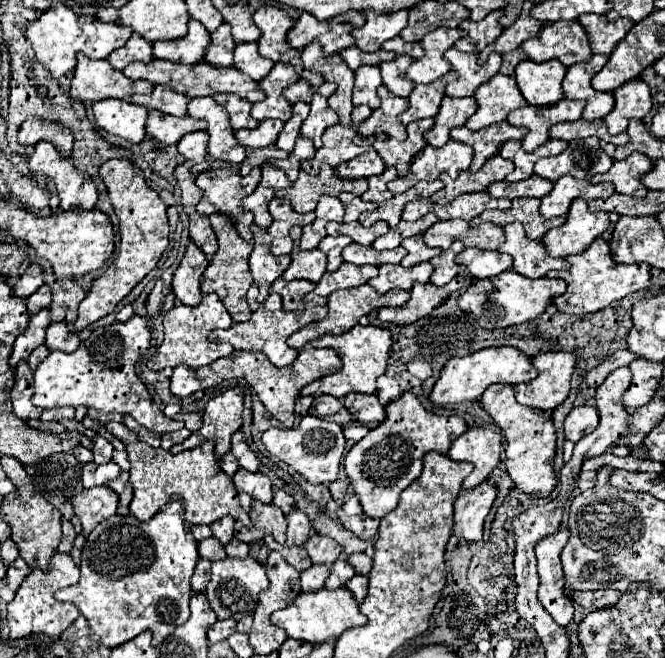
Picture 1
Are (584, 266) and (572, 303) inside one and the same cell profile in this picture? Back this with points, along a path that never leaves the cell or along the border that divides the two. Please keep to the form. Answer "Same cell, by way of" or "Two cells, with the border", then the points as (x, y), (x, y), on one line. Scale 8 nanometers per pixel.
Same cell, by way of (577, 288), (575, 299)

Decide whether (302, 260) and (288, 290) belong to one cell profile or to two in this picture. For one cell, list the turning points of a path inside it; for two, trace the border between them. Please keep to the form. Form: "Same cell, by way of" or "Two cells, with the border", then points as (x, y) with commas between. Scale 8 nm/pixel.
Two cells, with the border (282, 276), (284, 279), (286, 279), (286, 281), (301, 279), (308, 280), (309, 282), (315, 284)

